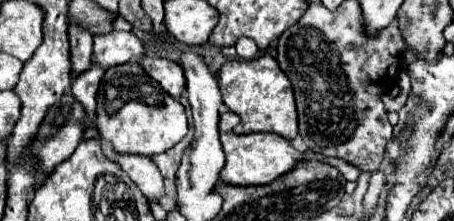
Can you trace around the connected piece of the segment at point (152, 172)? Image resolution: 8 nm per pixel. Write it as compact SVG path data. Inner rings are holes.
M102 141L102 149L108 159L116 161L128 173L128 177L138 185L138 189L144 193L146 199L162 199L164 197L164 177L160 175L160 169L152 163L150 157L118 155L104 141Z

